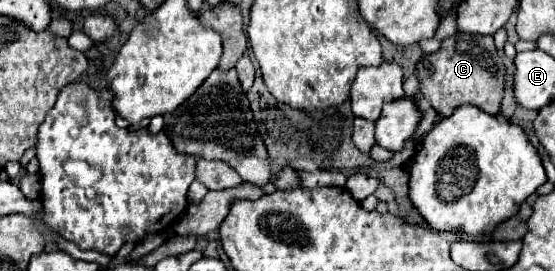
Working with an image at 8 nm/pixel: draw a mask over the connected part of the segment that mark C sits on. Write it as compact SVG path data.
M455 33L441 43L437 53L431 53L429 63L433 65L433 73L419 67L419 81L423 97L429 105L441 115L449 117L459 105L475 105L489 115L497 115L501 111L501 99L505 91L505 67L499 63L497 47L491 35L471 35L471 33Z

